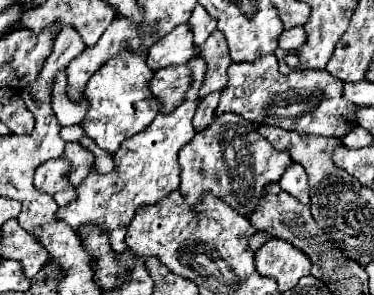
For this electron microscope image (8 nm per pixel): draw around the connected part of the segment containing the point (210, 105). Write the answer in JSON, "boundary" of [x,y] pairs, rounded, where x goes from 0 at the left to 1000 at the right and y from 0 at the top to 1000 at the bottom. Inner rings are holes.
{"boundary":[[[564,312],[559,325],[548,325],[548,332],[543,332],[537,359],[527,366],[527,380],[521,380],[521,400],[516,400],[516,427],[527,434],[527,447],[548,441],[548,434],[564,420],[570,393],[575,393],[580,346],[586,346],[586,319],[591,319],[591,312]]]}

